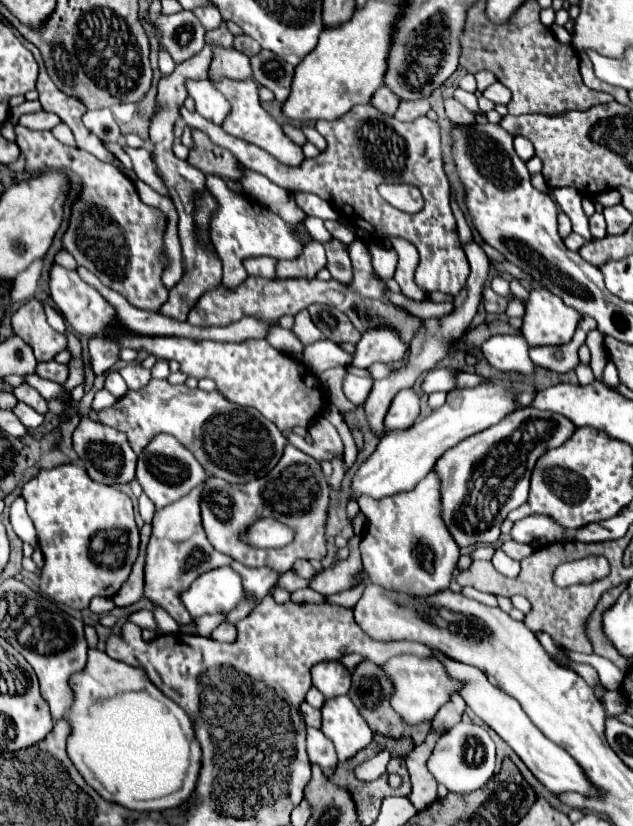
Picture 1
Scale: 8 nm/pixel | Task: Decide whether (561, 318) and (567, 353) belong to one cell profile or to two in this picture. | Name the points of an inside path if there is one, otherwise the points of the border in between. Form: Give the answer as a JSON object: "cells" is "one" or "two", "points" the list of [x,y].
{"cells":"two","points":[[529,347],[557,346],[570,342],[570,340],[572,340],[572,338],[574,337],[578,324],[583,320],[583,316]]}

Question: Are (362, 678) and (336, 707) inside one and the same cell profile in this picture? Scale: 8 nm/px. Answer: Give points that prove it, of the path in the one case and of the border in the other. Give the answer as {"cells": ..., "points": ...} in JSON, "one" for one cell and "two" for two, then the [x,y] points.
{"cells":"two","points":[[347,695],[358,707],[360,714],[366,719],[375,735]]}

